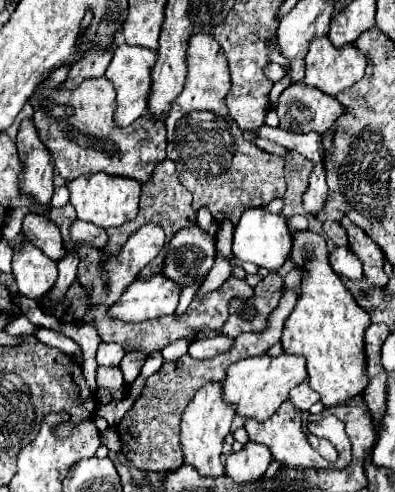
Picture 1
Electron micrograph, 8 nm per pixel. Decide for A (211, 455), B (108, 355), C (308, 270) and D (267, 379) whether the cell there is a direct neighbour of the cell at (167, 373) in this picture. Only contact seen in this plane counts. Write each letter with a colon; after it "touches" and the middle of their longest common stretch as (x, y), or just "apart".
A: touches (182, 414)
B: apart
C: touches (286, 318)
D: touches (238, 360)

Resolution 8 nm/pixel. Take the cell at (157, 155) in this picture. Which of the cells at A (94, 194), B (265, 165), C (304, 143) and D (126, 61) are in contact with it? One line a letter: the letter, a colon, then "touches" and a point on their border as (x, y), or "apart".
A: touches (105, 173)
B: touches (165, 138)
C: apart
D: touches (115, 106)

